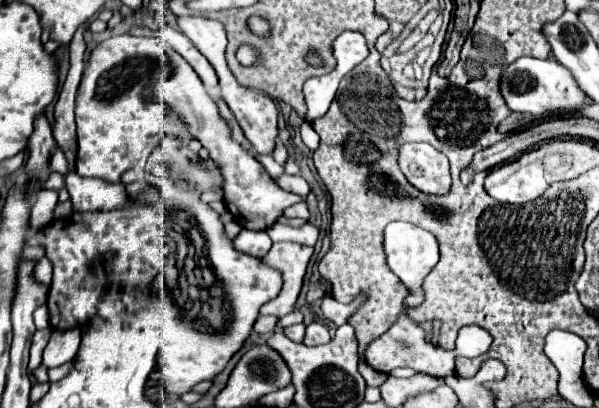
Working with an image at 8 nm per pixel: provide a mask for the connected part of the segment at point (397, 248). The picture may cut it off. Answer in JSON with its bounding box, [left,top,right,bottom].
[383,223,439,307]

